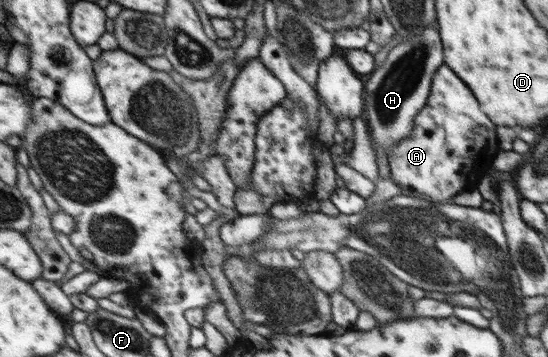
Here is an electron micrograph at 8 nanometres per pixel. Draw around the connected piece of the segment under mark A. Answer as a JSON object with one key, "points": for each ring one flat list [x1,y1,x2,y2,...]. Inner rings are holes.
{"points":[[442,64,431,81,426,105,414,116,410,135,398,140,388,156,391,180,404,196,422,195,443,203,477,187,499,152,496,124,484,113,470,89]]}

